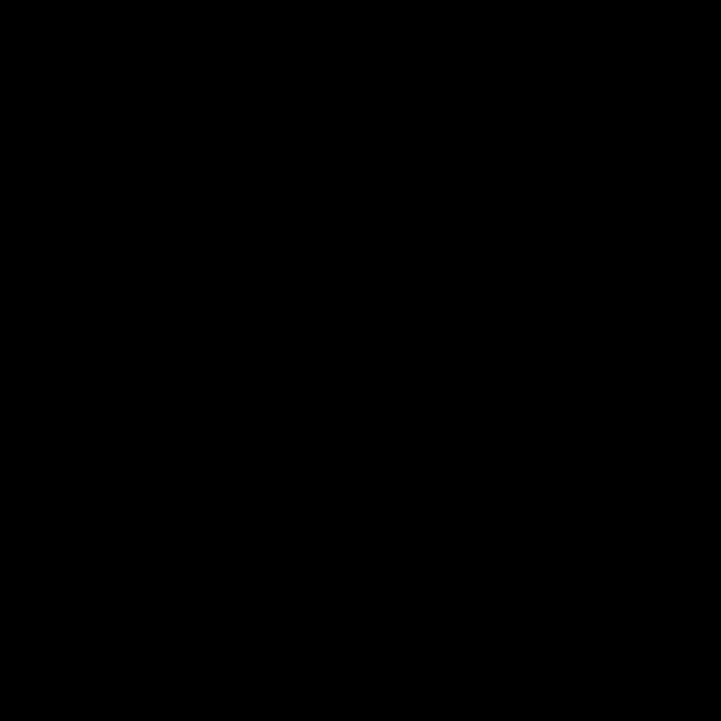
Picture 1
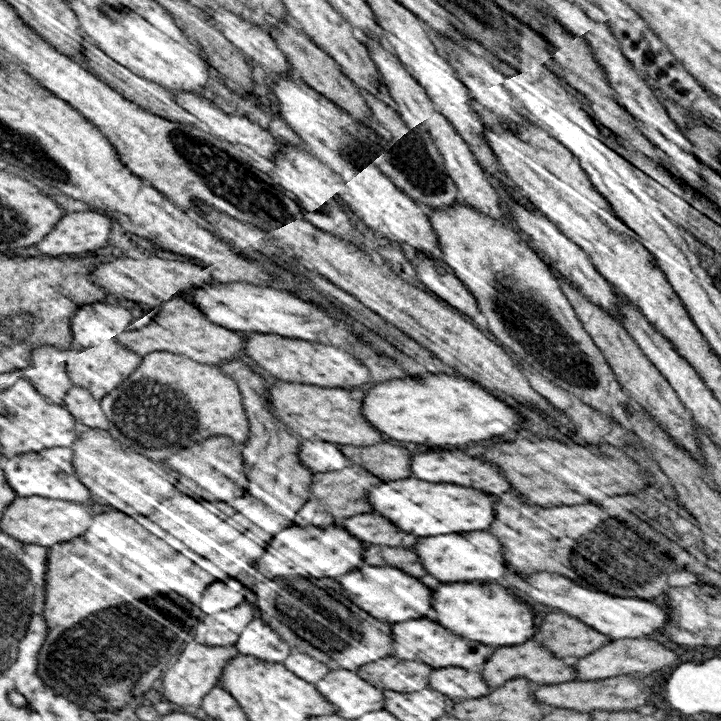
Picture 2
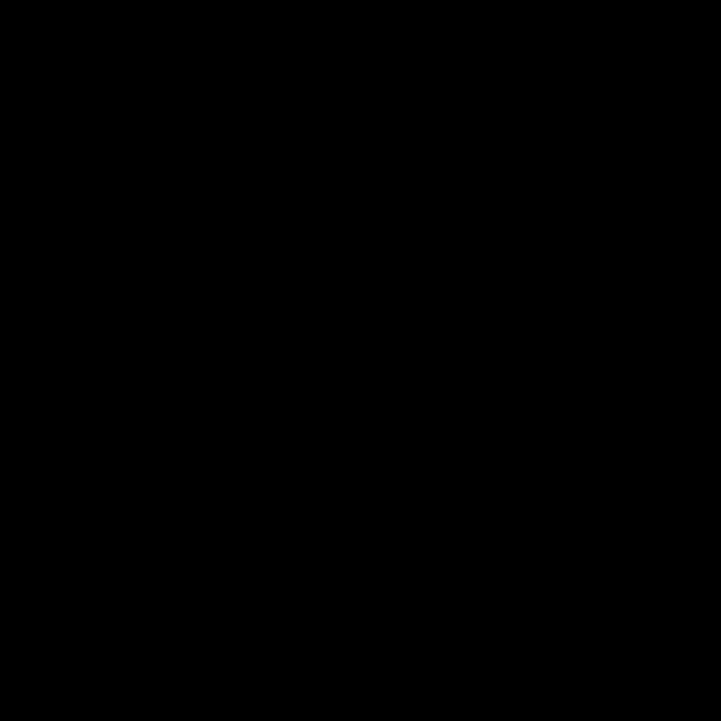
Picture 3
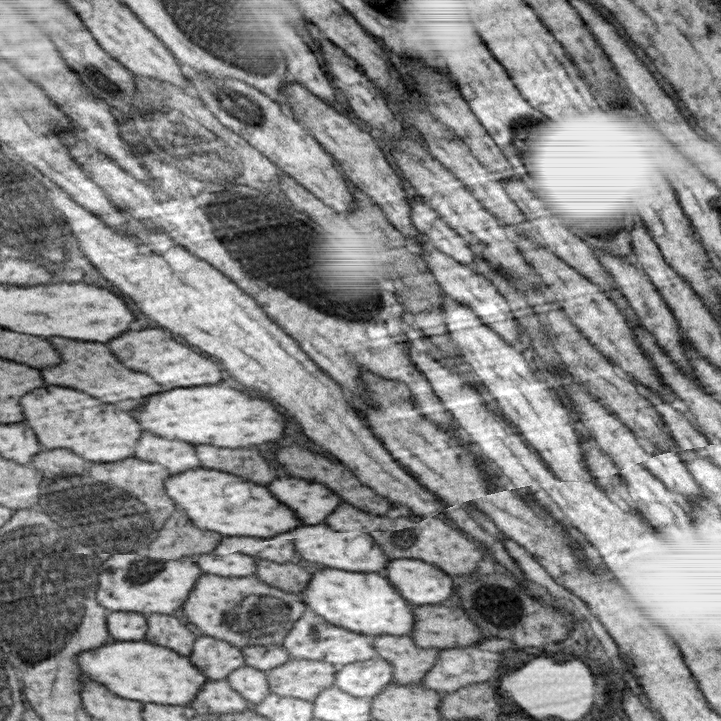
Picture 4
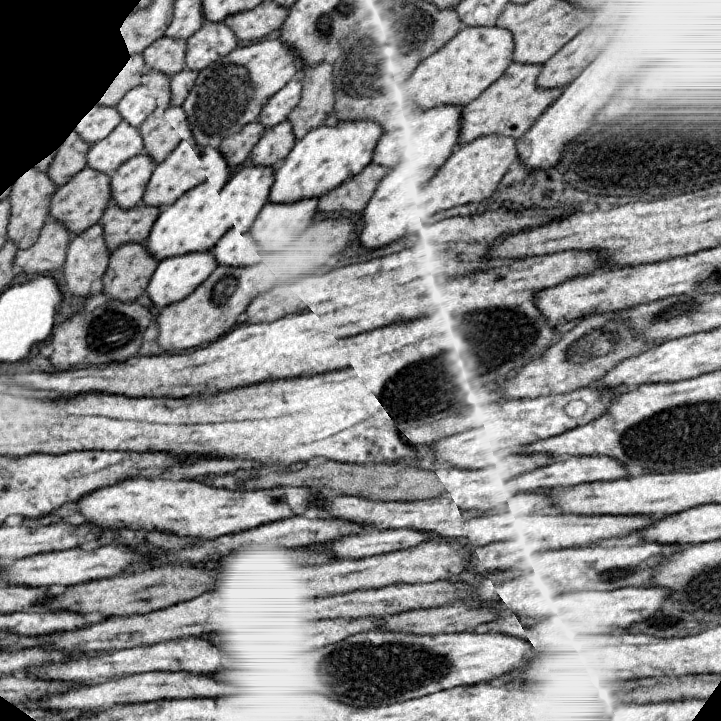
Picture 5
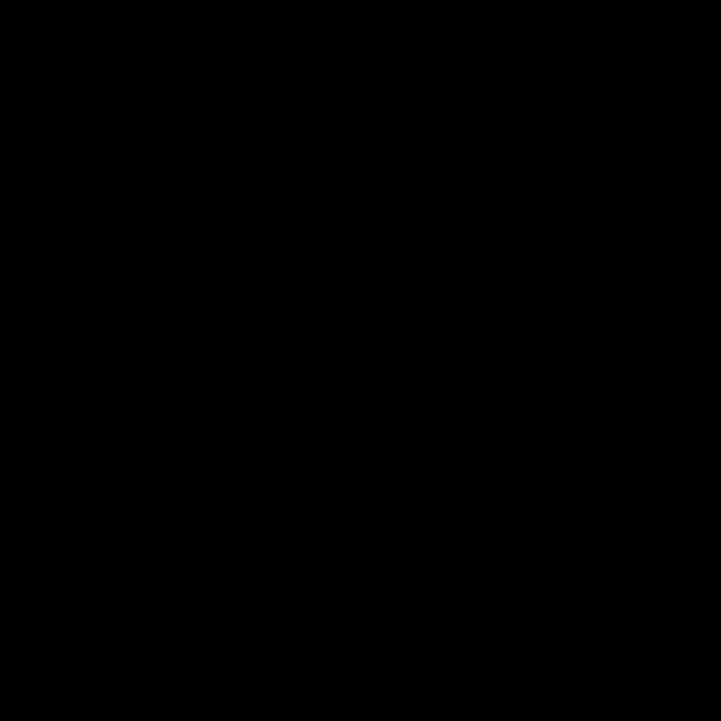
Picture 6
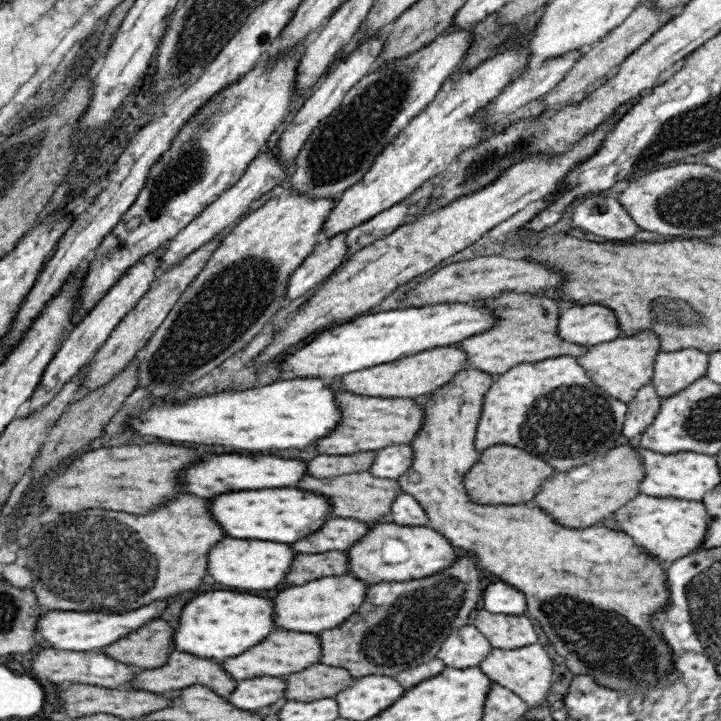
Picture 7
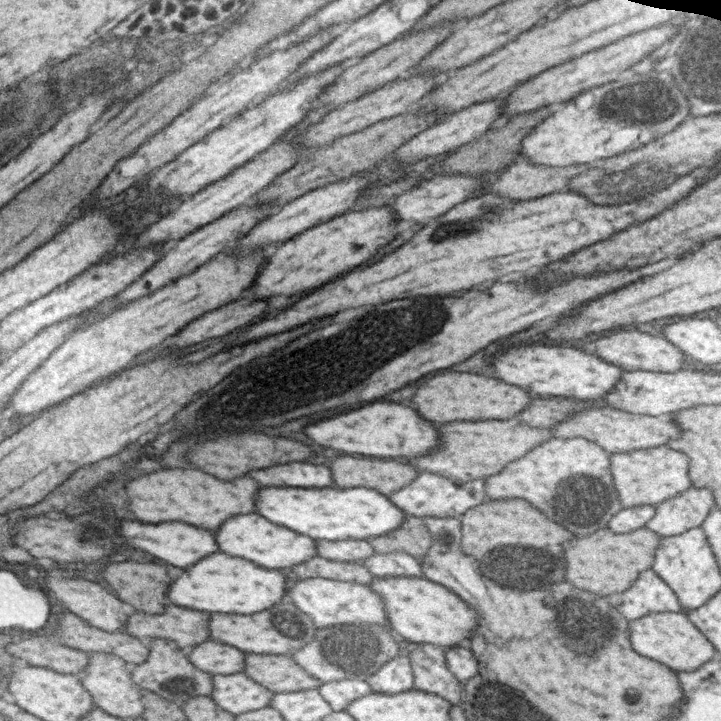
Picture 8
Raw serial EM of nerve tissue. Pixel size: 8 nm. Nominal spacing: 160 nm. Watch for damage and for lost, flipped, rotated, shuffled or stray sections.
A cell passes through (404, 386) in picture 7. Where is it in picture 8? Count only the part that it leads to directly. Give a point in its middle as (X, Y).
(453, 396)

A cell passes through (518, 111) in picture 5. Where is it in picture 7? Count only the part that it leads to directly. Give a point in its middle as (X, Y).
(371, 424)

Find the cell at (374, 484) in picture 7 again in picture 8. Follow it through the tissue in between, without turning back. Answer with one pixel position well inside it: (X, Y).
(413, 538)

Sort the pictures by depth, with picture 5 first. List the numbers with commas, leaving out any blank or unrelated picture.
5, 4, 8, 2, 7

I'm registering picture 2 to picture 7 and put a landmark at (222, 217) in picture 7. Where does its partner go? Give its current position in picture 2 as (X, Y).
(513, 208)

